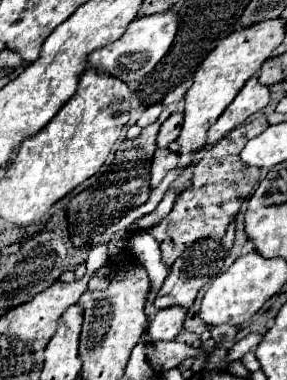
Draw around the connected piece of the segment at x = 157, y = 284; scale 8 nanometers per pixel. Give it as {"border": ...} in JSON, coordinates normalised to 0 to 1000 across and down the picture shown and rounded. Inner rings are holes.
{"border":[[[491,605],[477,616],[463,616],[449,626],[449,668],[484,684],[512,716],[519,716],[519,732],[526,732],[526,768],[519,768],[519,789],[512,789],[512,811],[533,805],[533,784],[547,774],[547,763],[561,758],[568,747],[568,732],[589,721],[582,700],[561,689],[561,663],[554,663],[554,642],[547,632],[512,611],[512,605]]]}

